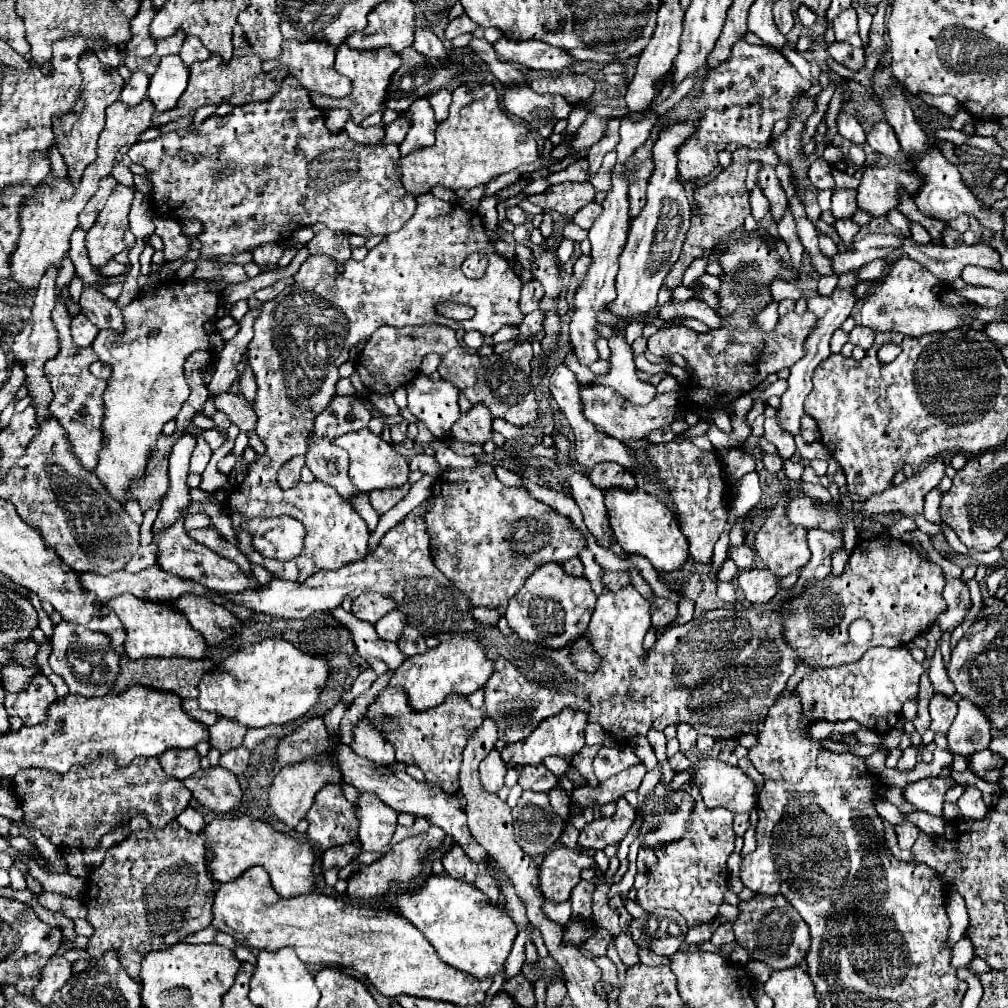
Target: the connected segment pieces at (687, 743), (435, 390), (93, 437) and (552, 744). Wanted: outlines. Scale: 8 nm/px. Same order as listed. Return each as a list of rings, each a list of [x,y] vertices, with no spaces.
[[[679,724],[677,726],[677,740],[681,744],[681,752],[689,752],[695,748],[695,738],[697,732],[689,724]]]
[[[419,374],[419,378],[413,378],[411,384],[407,386],[407,408],[411,410],[413,416],[417,416],[425,426],[433,432],[435,438],[445,438],[459,418],[459,388],[455,388],[447,380],[431,380],[425,374]]]
[[[65,286],[59,292],[59,298],[57,298],[57,304],[53,310],[53,322],[59,332],[61,350],[55,356],[55,360],[47,362],[47,366],[45,366],[45,374],[53,388],[53,400],[51,400],[49,410],[59,420],[59,424],[67,430],[75,456],[81,460],[81,464],[87,470],[93,470],[99,462],[99,452],[103,448],[103,426],[101,424],[103,424],[103,392],[107,388],[107,382],[95,378],[89,372],[89,366],[93,362],[97,362],[93,348],[81,348],[73,342],[73,336],[71,336],[71,318],[73,316],[67,310],[67,304],[65,304],[67,298],[69,298],[69,286]]]
[[[563,710],[563,714],[557,714],[555,718],[543,720],[535,728],[535,732],[523,742],[517,742],[515,746],[505,746],[501,758],[505,764],[513,764],[517,768],[529,764],[541,764],[547,756],[559,756],[563,760],[571,760],[585,746],[585,738],[583,738],[585,724],[587,724],[587,714],[583,714],[581,710]]]

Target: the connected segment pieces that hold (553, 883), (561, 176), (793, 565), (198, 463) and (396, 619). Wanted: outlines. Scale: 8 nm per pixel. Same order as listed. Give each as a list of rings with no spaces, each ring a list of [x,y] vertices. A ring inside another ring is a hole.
[[[571,848],[551,850],[541,864],[541,890],[551,902],[565,902],[571,890],[581,882],[581,868],[593,868],[593,858],[583,856]]]
[[[577,160],[571,166],[567,166],[561,172],[553,172],[551,176],[547,176],[549,184],[561,184],[561,182],[587,182],[589,181],[589,164],[587,160]]]
[[[783,492],[783,496],[779,498],[779,502],[773,506],[773,510],[769,512],[763,528],[757,532],[755,536],[755,552],[757,556],[767,564],[767,568],[777,576],[777,578],[785,578],[787,574],[795,572],[797,568],[805,566],[811,558],[811,552],[809,552],[809,544],[807,544],[807,528],[801,528],[801,526],[793,526],[789,520],[787,520],[787,514],[785,514],[785,508],[789,506],[791,498],[787,492]]]
[[[197,436],[197,444],[195,444],[195,450],[191,454],[191,472],[199,472],[203,474],[203,470],[207,468],[209,464],[209,458],[211,458],[213,450],[209,448],[209,444],[205,442],[203,436]]]
[[[395,610],[391,614],[387,614],[385,618],[381,618],[377,624],[375,624],[375,630],[379,634],[379,638],[383,640],[389,640],[389,642],[395,642],[401,634],[401,628],[403,628],[403,622],[405,622],[405,614]]]

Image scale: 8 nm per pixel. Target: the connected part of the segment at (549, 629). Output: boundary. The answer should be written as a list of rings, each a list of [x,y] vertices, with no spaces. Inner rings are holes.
[[[547,562],[529,574],[523,588],[509,600],[505,618],[509,628],[515,630],[523,640],[561,648],[585,632],[595,608],[595,600],[597,598],[587,578],[569,576],[559,562]]]

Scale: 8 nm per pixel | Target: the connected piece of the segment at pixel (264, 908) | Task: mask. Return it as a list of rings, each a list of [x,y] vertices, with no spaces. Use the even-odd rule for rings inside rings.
[[[261,866],[249,868],[237,880],[221,884],[213,900],[213,926],[219,932],[231,934],[237,944],[243,944],[251,950],[279,950],[291,946],[297,952],[299,960],[305,964],[339,964],[345,968],[353,968],[385,996],[407,994],[407,996],[451,1002],[455,1006],[473,1006],[485,1002],[487,990],[493,984],[491,978],[479,980],[471,974],[463,974],[461,970],[447,966],[437,956],[429,940],[409,920],[389,910],[359,906],[323,894],[307,894],[307,896],[295,896],[287,900],[279,898],[279,894],[275,894],[271,886],[269,874]]]

